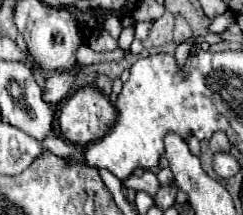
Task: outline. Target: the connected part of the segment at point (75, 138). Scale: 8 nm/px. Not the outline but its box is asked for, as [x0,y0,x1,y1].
[59,87,115,145]

